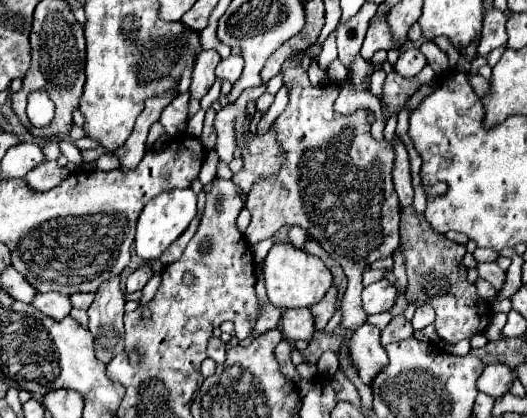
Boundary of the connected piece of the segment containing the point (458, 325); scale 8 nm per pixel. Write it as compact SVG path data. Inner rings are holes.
M413 207L401 211L401 243L407 257L407 277L409 285L405 297L409 303L429 303L435 309L435 331L447 343L459 343L461 339L471 339L473 335L485 331L491 319L489 303L485 303L473 283L467 283L465 267L461 265L467 249L445 235L431 229L423 215L417 215Z

